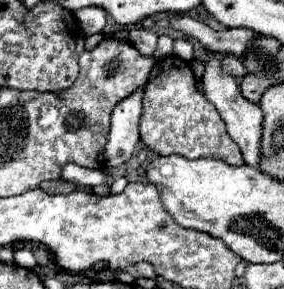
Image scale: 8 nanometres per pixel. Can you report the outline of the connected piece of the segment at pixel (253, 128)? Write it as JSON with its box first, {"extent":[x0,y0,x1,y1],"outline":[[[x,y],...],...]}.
{"extent":[201,56,261,166],"outline":[[[221,56],[213,58],[211,62],[207,62],[205,74],[203,74],[203,78],[201,78],[205,96],[213,102],[213,106],[219,110],[221,118],[225,120],[227,132],[229,132],[229,136],[239,144],[239,148],[241,148],[241,152],[243,152],[245,164],[257,166],[257,160],[259,160],[257,148],[259,148],[259,140],[261,140],[261,108],[241,96],[241,90],[239,90],[237,80],[231,78],[231,76],[225,76],[225,74],[221,72],[221,68],[219,68],[219,62],[221,62]]]}

